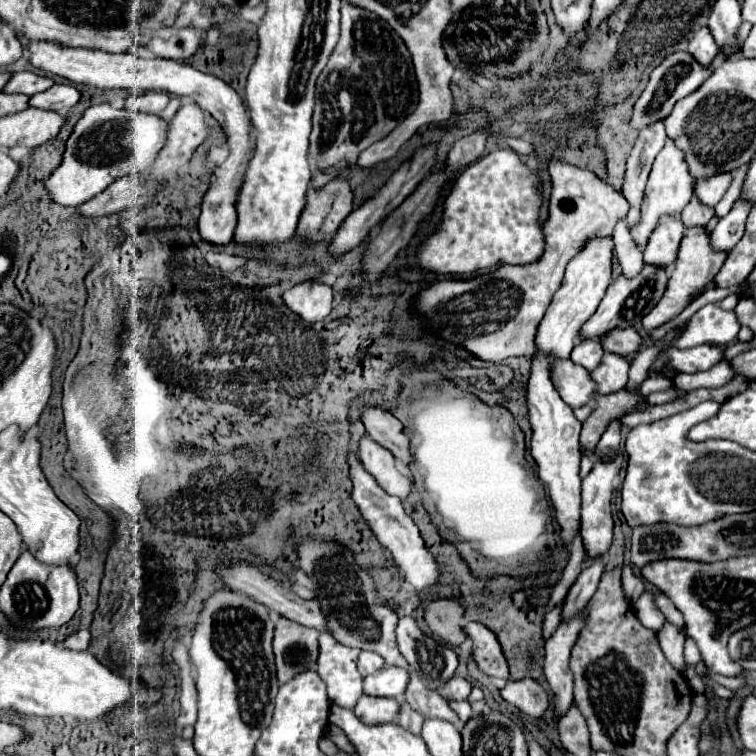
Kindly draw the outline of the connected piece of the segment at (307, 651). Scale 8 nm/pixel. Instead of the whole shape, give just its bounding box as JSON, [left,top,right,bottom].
[274,616,318,684]

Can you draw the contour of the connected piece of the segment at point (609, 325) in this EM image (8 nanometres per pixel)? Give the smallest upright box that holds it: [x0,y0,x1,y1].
[578,266,668,338]

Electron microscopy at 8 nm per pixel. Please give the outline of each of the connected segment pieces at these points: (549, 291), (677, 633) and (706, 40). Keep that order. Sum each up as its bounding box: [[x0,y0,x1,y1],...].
[[412,155,630,364],[658,620,685,669],[688,26,718,66]]

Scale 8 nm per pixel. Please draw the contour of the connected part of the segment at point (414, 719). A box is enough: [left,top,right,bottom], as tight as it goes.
[398,702,424,734]

